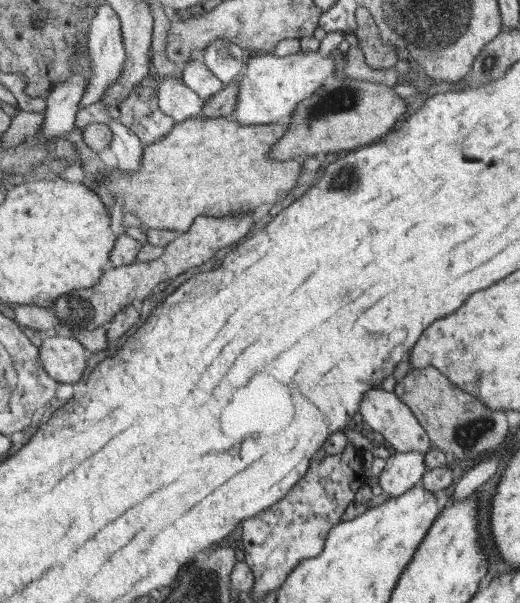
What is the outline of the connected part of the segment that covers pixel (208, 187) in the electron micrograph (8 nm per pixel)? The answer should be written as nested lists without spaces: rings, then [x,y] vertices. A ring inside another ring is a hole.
[[[199,114],[195,118],[175,123],[173,129],[166,136],[163,136],[163,138],[161,138],[158,142],[144,145],[141,167],[138,172],[123,172],[123,170],[119,170],[117,167],[107,168],[107,173],[102,172],[101,181],[96,178],[94,182],[98,183],[98,185],[103,185],[110,190],[110,194],[114,195],[116,202],[121,204],[122,207],[125,207],[124,212],[135,212],[138,215],[138,218],[140,218],[143,222],[143,228],[145,230],[164,229],[182,233],[189,230],[197,216],[232,216],[233,214],[253,214],[253,212],[256,212],[260,206],[266,206],[266,204],[270,204],[270,206],[272,206],[273,204],[280,202],[278,200],[280,196],[287,196],[290,190],[297,185],[298,178],[300,178],[303,160],[292,159],[281,161],[273,159],[269,155],[271,148],[273,148],[273,146],[281,140],[287,130],[289,130],[289,126],[286,121],[274,124],[243,125],[242,123],[239,123],[233,115],[230,117],[204,117],[202,114]]]

